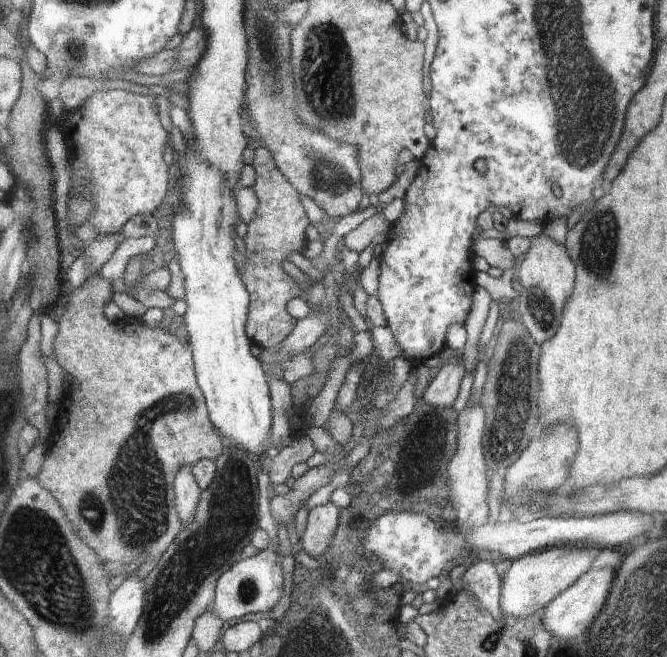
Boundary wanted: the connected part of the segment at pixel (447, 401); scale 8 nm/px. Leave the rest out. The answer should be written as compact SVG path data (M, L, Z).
M460 353L453 354L452 359L447 364L437 370L438 374L429 382L428 388L423 392L425 403L437 407L452 407L460 382L466 373L464 360L461 361Z

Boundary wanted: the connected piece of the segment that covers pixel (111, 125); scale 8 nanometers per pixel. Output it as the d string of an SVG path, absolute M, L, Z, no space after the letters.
M122 89L99 92L91 98L86 107L69 112L67 120L62 122L61 130L69 150L74 150L76 157L83 158L91 170L91 177L95 180L94 200L98 210L92 216L91 224L98 233L116 234L136 215L154 215L166 202L172 189L175 171L174 166L168 166L164 158L166 144L170 144L171 138L160 120L158 97Z

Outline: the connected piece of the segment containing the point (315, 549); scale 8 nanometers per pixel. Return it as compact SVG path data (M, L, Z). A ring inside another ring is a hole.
M331 501L310 509L306 530L300 538L298 547L304 548L304 551L313 558L324 554L336 532L339 512L340 508Z

